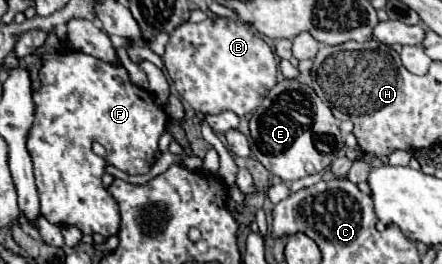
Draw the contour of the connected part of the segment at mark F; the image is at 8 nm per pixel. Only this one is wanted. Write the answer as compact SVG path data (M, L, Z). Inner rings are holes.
M57 52L43 58L39 76L41 90L33 92L35 122L27 140L27 148L35 166L41 214L51 224L71 224L77 226L83 234L97 232L109 238L117 234L121 216L117 202L101 184L105 166L113 164L129 176L149 174L153 166L153 154L157 150L157 140L167 128L167 114L161 106L155 106L155 98L151 98L149 90L143 90L129 80L125 66L119 62L103 62L83 52ZM93 142L99 142L105 148L105 156L97 156L93 152Z

